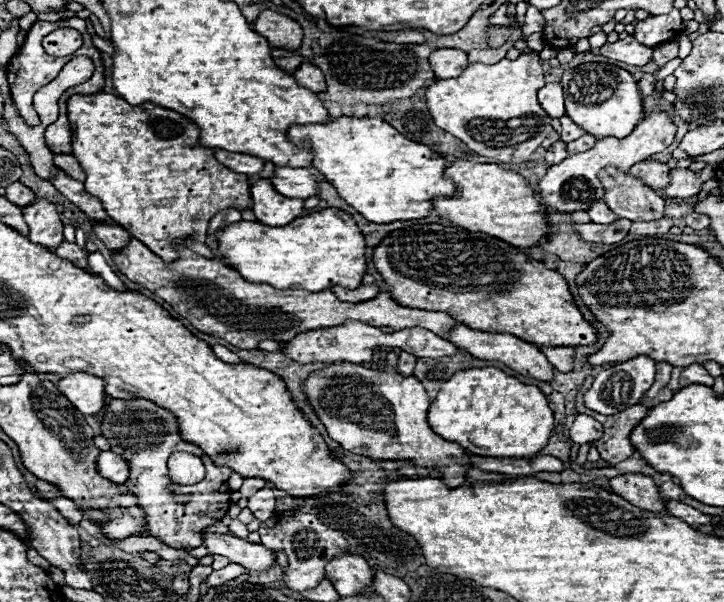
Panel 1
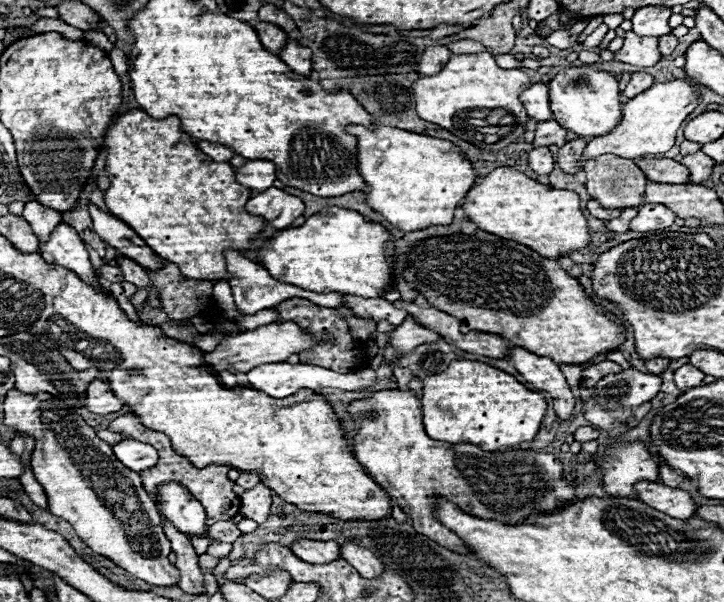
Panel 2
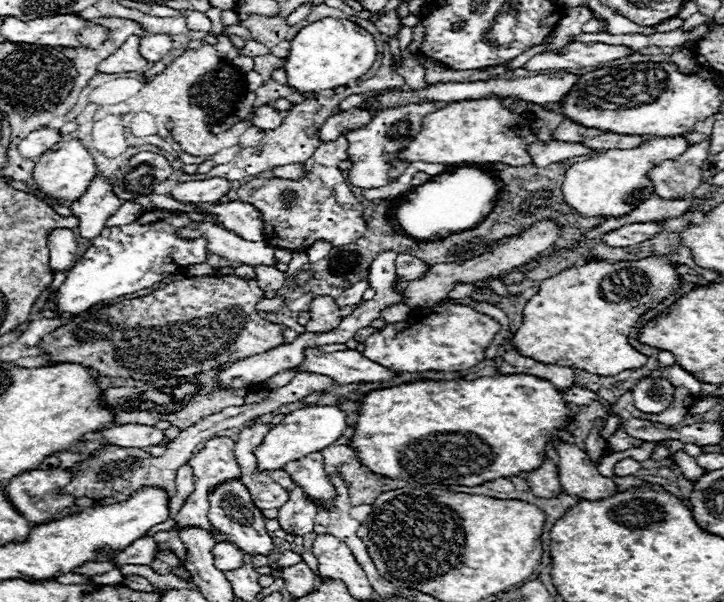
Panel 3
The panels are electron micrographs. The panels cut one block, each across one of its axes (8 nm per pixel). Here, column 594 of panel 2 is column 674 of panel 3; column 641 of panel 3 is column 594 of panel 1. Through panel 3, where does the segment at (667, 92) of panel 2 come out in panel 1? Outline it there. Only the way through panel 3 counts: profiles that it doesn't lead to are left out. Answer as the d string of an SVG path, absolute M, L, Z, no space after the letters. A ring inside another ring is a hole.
M654 112L648 118L644 118L632 130L632 134L626 138L620 138L620 140L602 138L602 140L598 140L594 148L590 148L586 152L572 154L566 160L562 160L560 164L554 164L548 168L544 178L538 182L540 202L544 204L546 210L558 210L562 214L574 214L574 212L588 210L594 202L604 200L604 188L600 186L600 180L598 180L600 170L614 166L614 168L620 168L620 172L628 172L634 164L648 160L652 154L666 150L674 142L674 134L676 134L676 126L668 118L668 114L666 112Z

